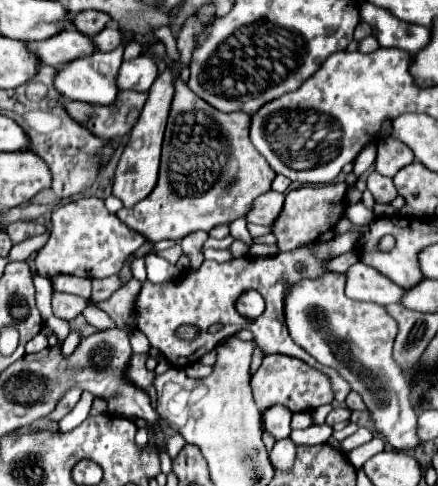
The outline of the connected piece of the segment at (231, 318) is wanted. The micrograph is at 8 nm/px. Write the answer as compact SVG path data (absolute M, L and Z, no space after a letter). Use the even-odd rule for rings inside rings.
M318 243L302 247L302 249L294 249L294 251L288 251L288 253L280 253L276 257L240 257L240 259L226 261L226 263L204 261L198 271L186 271L180 279L164 281L164 283L144 281L140 293L134 301L136 329L140 333L144 333L148 337L150 347L156 347L160 353L164 353L164 357L174 367L186 367L186 365L196 363L204 353L212 351L222 339L226 339L230 335L236 335L242 329L248 329L254 335L254 345L260 347L264 351L264 355L280 353L280 355L302 359L304 363L320 369L332 383L334 399L338 403L344 403L346 395L350 393L350 385L346 385L346 381L342 381L342 377L338 377L338 373L334 373L332 369L326 369L322 365L314 365L314 357L310 357L304 349L294 345L292 337L288 335L286 323L284 323L286 289L294 281L303 278L316 279L320 275L324 275L324 269L320 269L320 267L324 267L324 261L318 261L314 257L314 247L316 245ZM299 263L305 266L302 273L296 269ZM250 289L258 291L264 297L264 303L266 303L264 313L256 319L242 317L234 307L236 299L244 291L250 291ZM212 323L222 323L224 327L218 333L208 333L208 327ZM180 325L198 327L198 337L192 339L192 341L182 341L176 335Z

